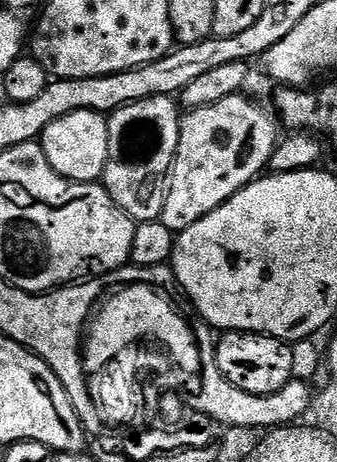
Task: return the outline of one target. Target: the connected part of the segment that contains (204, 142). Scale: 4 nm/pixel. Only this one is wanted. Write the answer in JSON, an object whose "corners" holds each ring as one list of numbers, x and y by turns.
{"corners":[[246,94,229,96,224,102,187,111,181,117,180,142,166,190,161,222,168,230,188,230,200,218,212,214,225,200,267,171,274,147,280,143,280,124,269,107,253,104]]}

